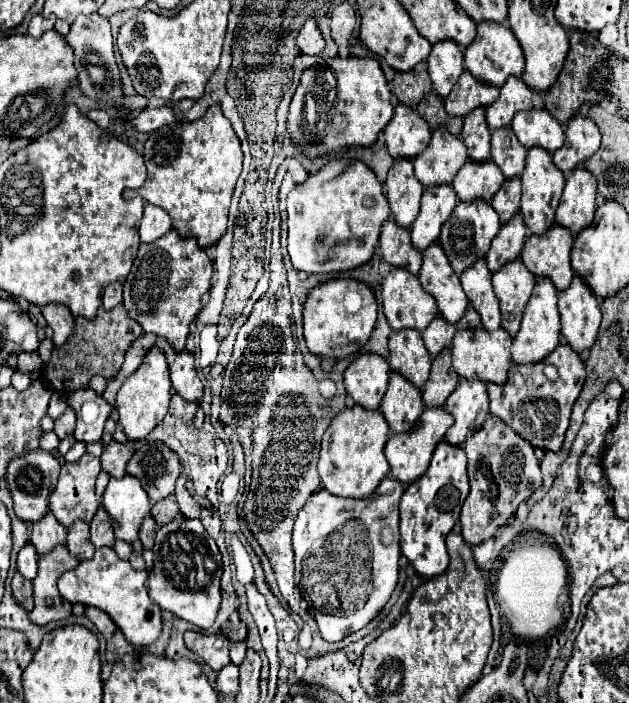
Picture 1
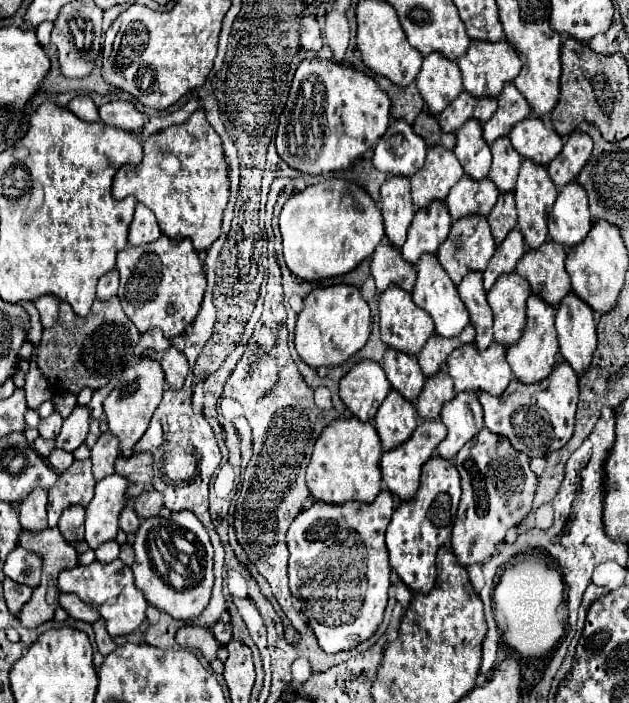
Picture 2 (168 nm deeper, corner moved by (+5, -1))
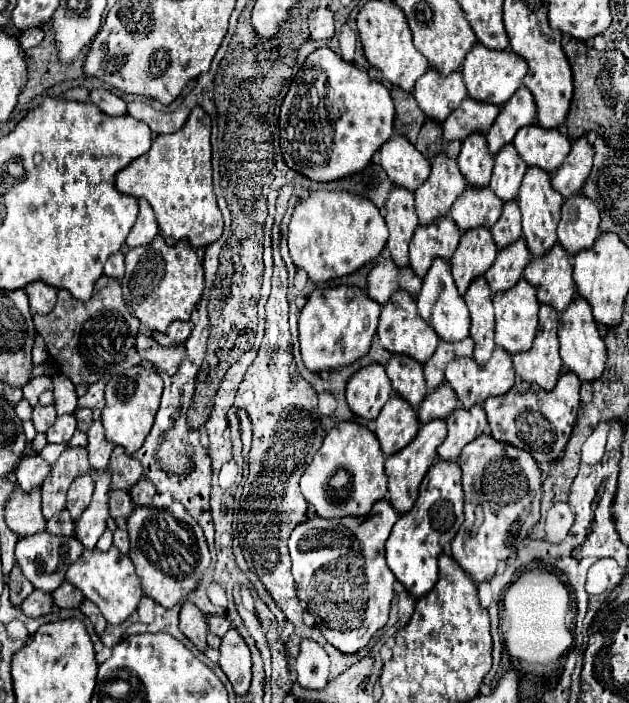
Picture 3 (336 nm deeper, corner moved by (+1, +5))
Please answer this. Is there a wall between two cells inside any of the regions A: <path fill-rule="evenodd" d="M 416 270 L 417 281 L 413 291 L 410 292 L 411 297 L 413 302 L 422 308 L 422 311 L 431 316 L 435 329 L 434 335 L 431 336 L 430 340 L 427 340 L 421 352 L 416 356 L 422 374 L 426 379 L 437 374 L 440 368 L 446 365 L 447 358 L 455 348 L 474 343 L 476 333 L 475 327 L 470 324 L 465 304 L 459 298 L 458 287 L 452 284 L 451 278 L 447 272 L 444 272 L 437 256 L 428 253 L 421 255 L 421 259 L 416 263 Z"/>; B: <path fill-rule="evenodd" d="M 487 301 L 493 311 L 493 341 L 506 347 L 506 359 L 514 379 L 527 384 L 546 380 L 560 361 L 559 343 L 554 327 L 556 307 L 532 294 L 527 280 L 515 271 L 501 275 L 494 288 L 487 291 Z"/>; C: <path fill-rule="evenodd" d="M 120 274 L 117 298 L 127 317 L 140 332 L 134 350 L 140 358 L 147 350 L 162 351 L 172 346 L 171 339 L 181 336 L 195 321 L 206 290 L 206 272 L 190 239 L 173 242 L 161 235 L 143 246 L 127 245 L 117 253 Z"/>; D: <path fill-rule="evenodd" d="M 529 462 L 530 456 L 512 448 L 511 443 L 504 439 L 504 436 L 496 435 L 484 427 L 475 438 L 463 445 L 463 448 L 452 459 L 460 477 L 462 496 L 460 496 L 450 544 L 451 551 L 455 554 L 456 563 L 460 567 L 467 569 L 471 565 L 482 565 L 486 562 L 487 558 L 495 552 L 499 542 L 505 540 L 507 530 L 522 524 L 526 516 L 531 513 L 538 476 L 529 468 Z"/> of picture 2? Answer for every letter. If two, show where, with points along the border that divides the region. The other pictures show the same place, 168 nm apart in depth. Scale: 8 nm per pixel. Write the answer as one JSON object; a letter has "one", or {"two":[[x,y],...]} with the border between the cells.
{"A":{"two":[[469,324],[453,337],[444,337],[435,333]]},"B":{"two":[[531,292],[526,300],[526,319],[522,334],[516,342],[506,347]]},"C":{"two":[[140,333],[157,327],[170,339]]},"D":"one"}

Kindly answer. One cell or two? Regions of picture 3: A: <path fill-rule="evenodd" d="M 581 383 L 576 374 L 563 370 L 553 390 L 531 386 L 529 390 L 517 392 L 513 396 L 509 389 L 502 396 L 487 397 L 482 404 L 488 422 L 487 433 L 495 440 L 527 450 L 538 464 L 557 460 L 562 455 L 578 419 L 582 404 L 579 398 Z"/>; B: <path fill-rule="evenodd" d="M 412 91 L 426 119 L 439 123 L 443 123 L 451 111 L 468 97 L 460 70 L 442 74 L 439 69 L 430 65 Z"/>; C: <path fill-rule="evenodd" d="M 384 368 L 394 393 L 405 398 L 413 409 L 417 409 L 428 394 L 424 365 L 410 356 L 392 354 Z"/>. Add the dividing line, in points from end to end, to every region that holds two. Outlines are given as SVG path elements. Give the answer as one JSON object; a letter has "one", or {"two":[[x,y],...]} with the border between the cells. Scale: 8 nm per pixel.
{"A":"one","B":"one","C":"one"}

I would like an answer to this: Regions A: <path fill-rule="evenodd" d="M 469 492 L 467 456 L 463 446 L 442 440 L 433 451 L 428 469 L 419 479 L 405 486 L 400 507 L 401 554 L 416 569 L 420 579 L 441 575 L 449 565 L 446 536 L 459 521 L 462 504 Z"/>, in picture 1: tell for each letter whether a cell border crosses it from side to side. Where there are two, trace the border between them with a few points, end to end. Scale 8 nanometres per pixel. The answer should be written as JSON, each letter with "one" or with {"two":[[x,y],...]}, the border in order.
{"A":"one"}

